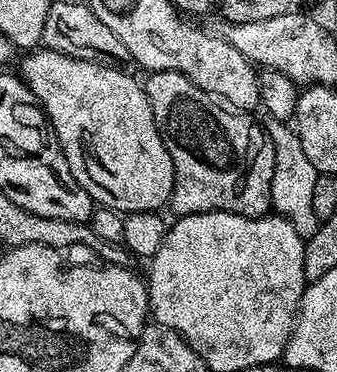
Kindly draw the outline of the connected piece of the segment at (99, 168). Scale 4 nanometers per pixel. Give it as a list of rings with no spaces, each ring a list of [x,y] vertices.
[[[35,49],[24,55],[27,56],[23,59],[21,78],[35,94],[35,102],[42,106],[47,120],[55,130],[73,177],[91,194],[92,200],[100,207],[120,213],[162,212],[162,207],[166,208],[171,202],[175,170],[169,149],[165,149],[165,141],[157,129],[146,86],[127,75],[131,73],[126,70],[106,67],[93,61],[81,61],[65,53]]]

